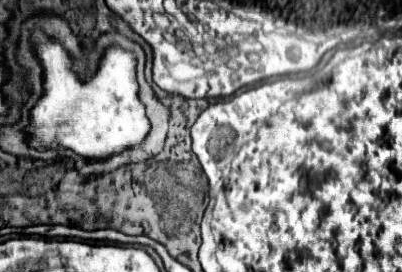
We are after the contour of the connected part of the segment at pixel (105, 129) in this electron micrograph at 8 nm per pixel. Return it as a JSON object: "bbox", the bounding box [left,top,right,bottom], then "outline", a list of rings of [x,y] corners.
{"bbox":[25,31,149,161],"outline":[[[34,31],[31,39],[43,66],[44,91],[32,108],[30,124],[25,129],[27,134],[33,135],[29,140],[31,147],[45,149],[47,145],[61,145],[93,161],[121,153],[125,147],[145,139],[149,133],[149,121],[145,117],[145,107],[137,99],[131,53],[118,46],[108,47],[93,79],[81,83],[71,70],[72,59],[64,47],[51,45],[43,31]]]}

